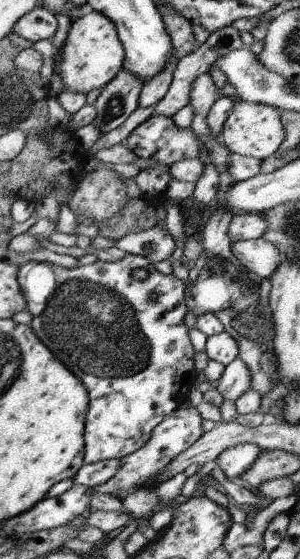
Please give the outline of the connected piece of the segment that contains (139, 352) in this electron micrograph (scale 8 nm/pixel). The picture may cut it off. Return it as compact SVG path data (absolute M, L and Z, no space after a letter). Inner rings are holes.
M129 255L117 262L103 262L96 260L92 264L79 265L77 268L66 269L56 264L27 262L19 266L16 272L16 281L25 299L25 309L33 315L29 327L37 339L58 359L79 381L87 392L87 409L83 428L83 464L90 464L101 460L118 459L137 451L148 439L151 430L178 405L188 403L189 390L197 385L196 372L193 368L193 349L187 336L188 328L183 324L186 307L183 302L185 285L173 274L162 275L157 272L151 262L144 257ZM133 269L145 269L147 276L144 279L133 279Z

